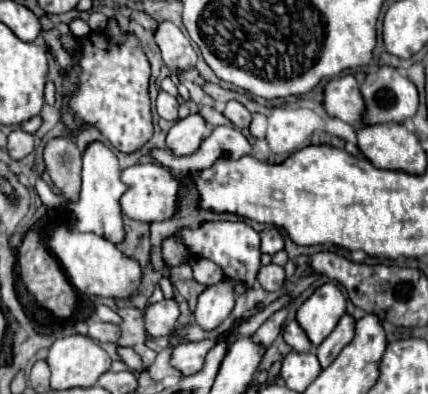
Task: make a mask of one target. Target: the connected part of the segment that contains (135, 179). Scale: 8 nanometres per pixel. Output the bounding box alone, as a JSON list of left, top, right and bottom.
[120,164,184,222]

